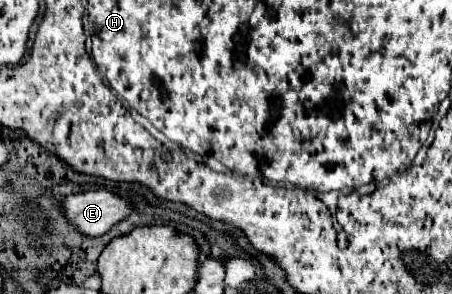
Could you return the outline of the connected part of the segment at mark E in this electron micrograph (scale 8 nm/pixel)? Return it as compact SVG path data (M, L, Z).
M88 191L60 199L66 219L86 237L108 233L116 223L132 213L126 199L110 191Z

